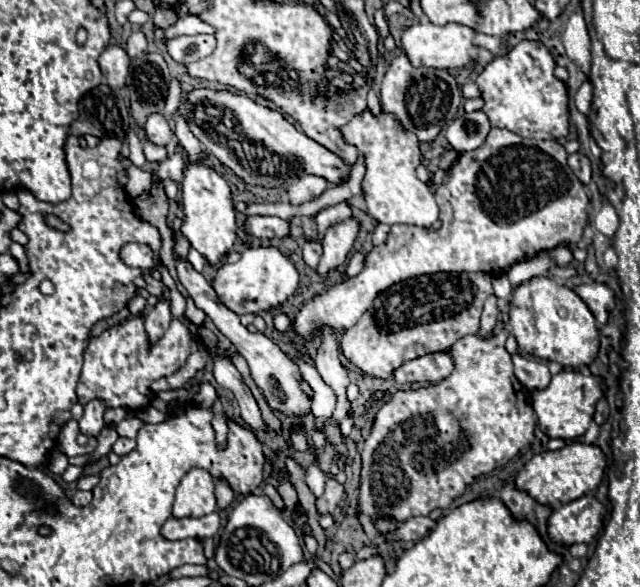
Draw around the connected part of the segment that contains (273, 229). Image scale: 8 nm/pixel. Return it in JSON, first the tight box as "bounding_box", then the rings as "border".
{"bounding_box":[244,216,288,238],"border":[[[256,216],[244,220],[244,230],[254,238],[282,238],[288,236],[288,222],[278,216]]]}

